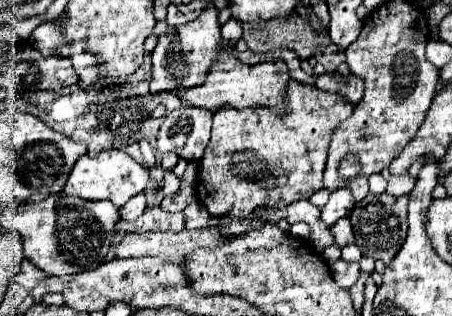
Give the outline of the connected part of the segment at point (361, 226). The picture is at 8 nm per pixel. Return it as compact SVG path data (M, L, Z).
M368 193L368 197L360 201L360 205L354 205L348 219L354 229L354 243L360 247L364 257L372 257L372 259L380 259L382 263L390 263L392 257L400 251L406 239L406 231L408 231L408 221L406 221L408 201L410 201L410 195L394 197L388 193L380 193L380 195Z

